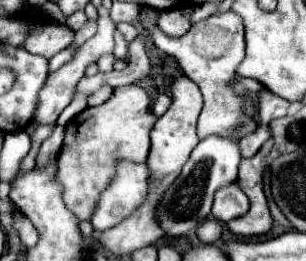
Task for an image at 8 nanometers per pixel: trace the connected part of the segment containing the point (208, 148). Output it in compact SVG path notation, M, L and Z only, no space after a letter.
M208 137L194 147L188 163L184 165L184 171L162 193L160 203L156 207L156 219L168 237L182 237L188 231L196 231L196 227L204 219L210 217L214 193L220 187L226 187L236 181L240 159L242 157L238 149L238 141L228 141L222 137Z

